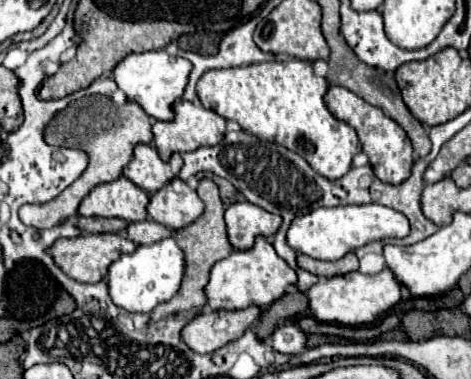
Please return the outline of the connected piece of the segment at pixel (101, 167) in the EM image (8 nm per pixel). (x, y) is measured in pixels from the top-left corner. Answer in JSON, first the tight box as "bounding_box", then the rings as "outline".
{"bounding_box":[19,95,153,229],"outline":[[[101,95],[81,97],[53,117],[53,121],[47,125],[47,141],[51,141],[51,145],[75,147],[75,149],[87,151],[89,165],[85,173],[73,185],[69,185],[59,197],[55,197],[47,205],[23,205],[19,209],[19,219],[25,225],[31,225],[35,229],[51,229],[51,227],[61,225],[67,217],[77,215],[79,203],[89,195],[93,187],[117,181],[125,165],[133,159],[135,145],[153,141],[151,117],[135,101],[129,101],[119,107],[111,99],[101,97]]]}

